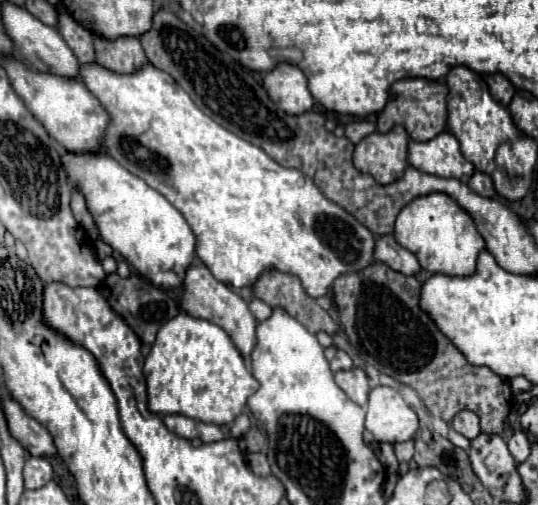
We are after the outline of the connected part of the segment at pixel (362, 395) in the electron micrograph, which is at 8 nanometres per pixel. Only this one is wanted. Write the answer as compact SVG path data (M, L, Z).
M350 368L350 370L336 372L334 378L336 378L336 384L348 394L350 400L354 400L360 406L366 406L370 386L368 386L368 376L362 368Z

